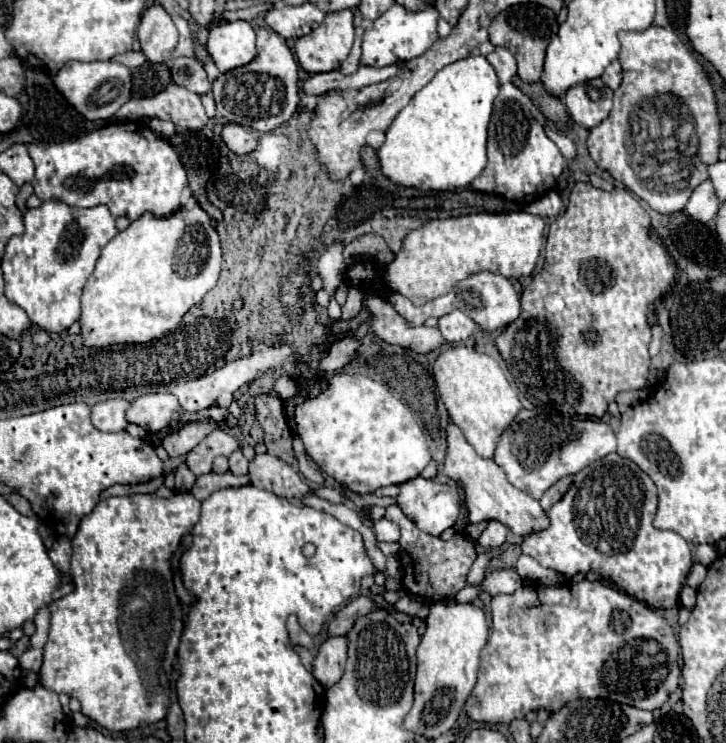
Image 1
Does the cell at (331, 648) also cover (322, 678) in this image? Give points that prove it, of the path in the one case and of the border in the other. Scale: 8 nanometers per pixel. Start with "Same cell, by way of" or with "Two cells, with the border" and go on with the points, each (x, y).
Same cell, by way of (327, 675)

